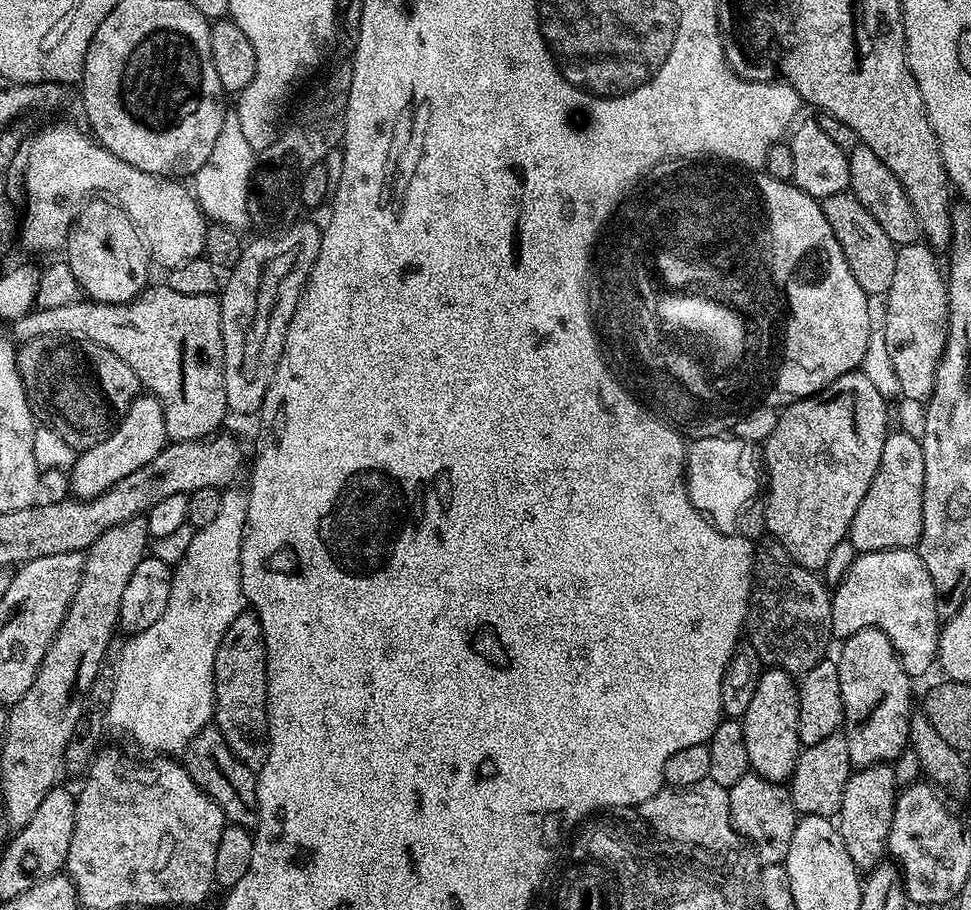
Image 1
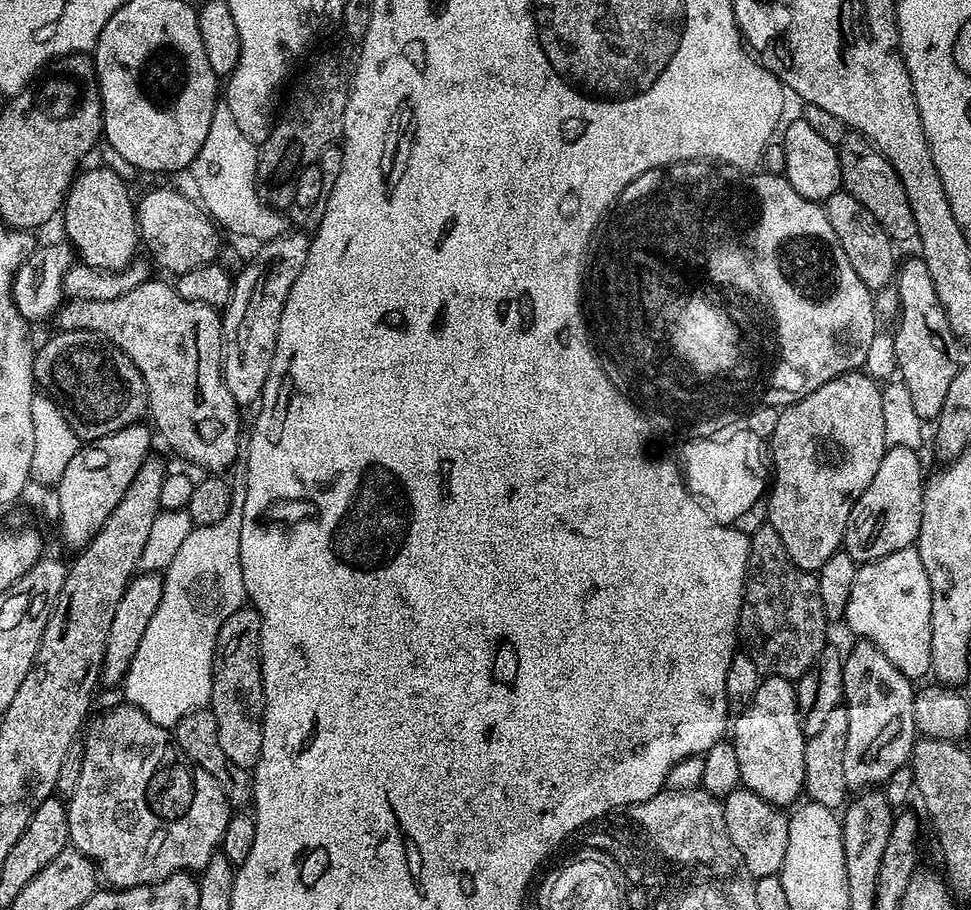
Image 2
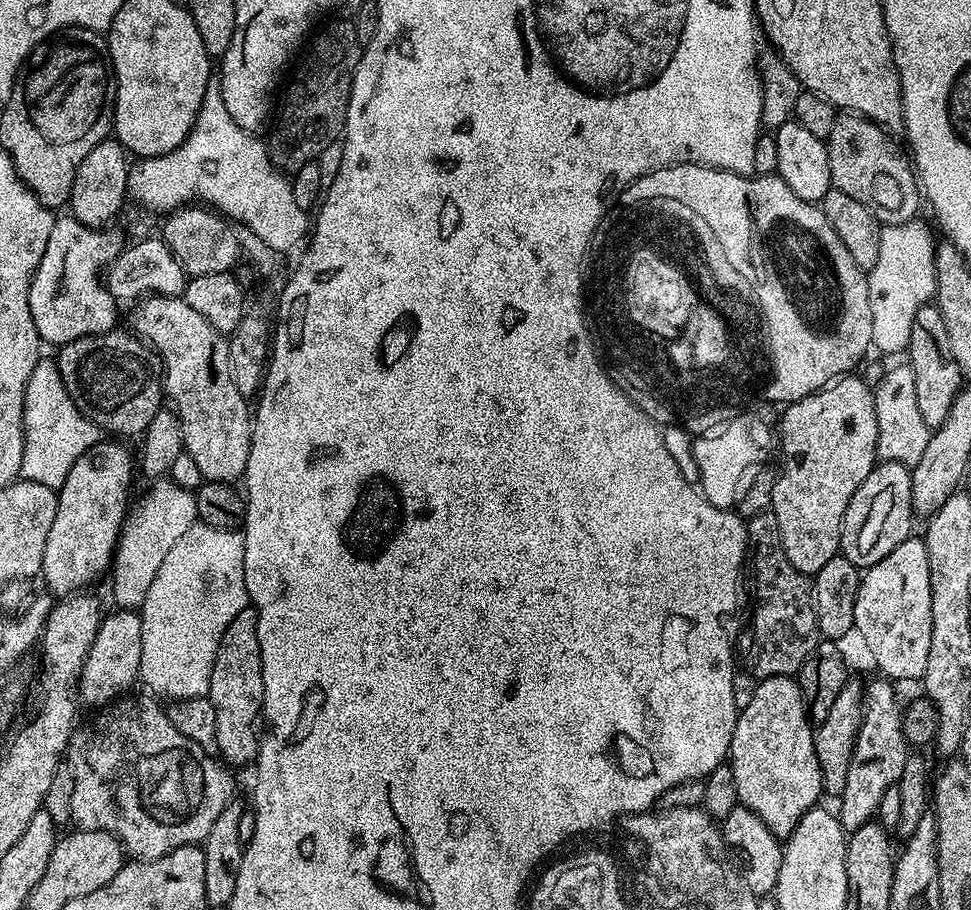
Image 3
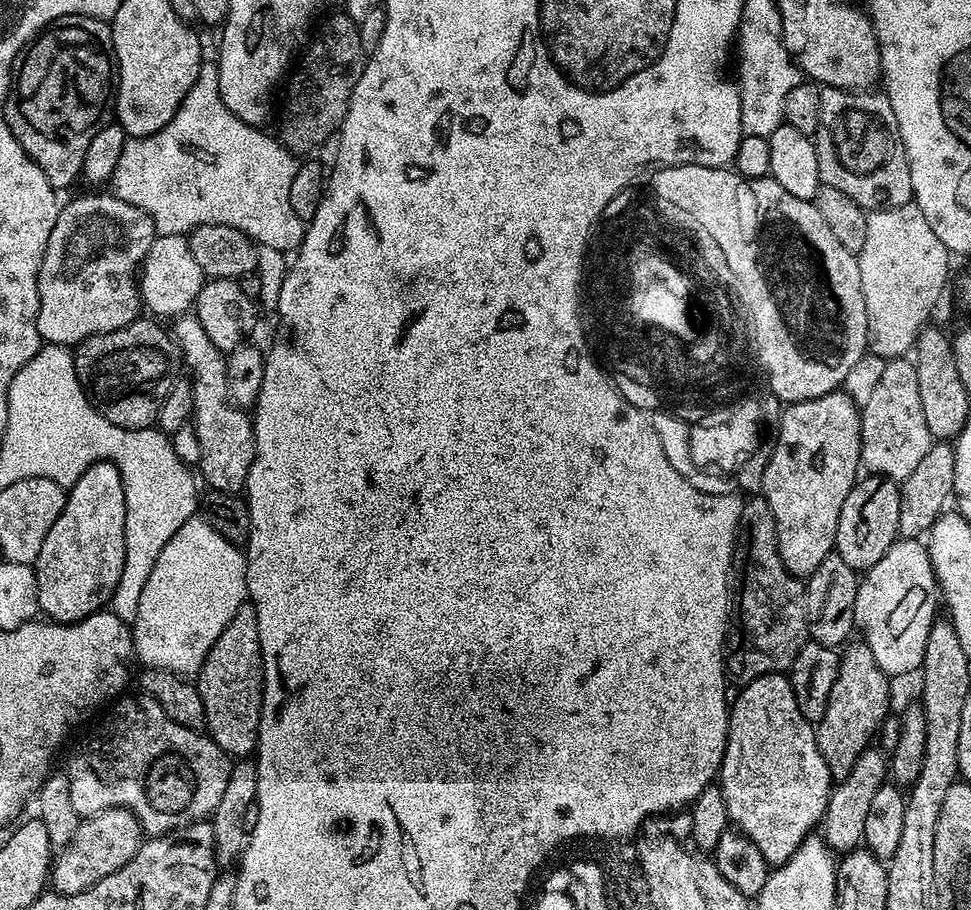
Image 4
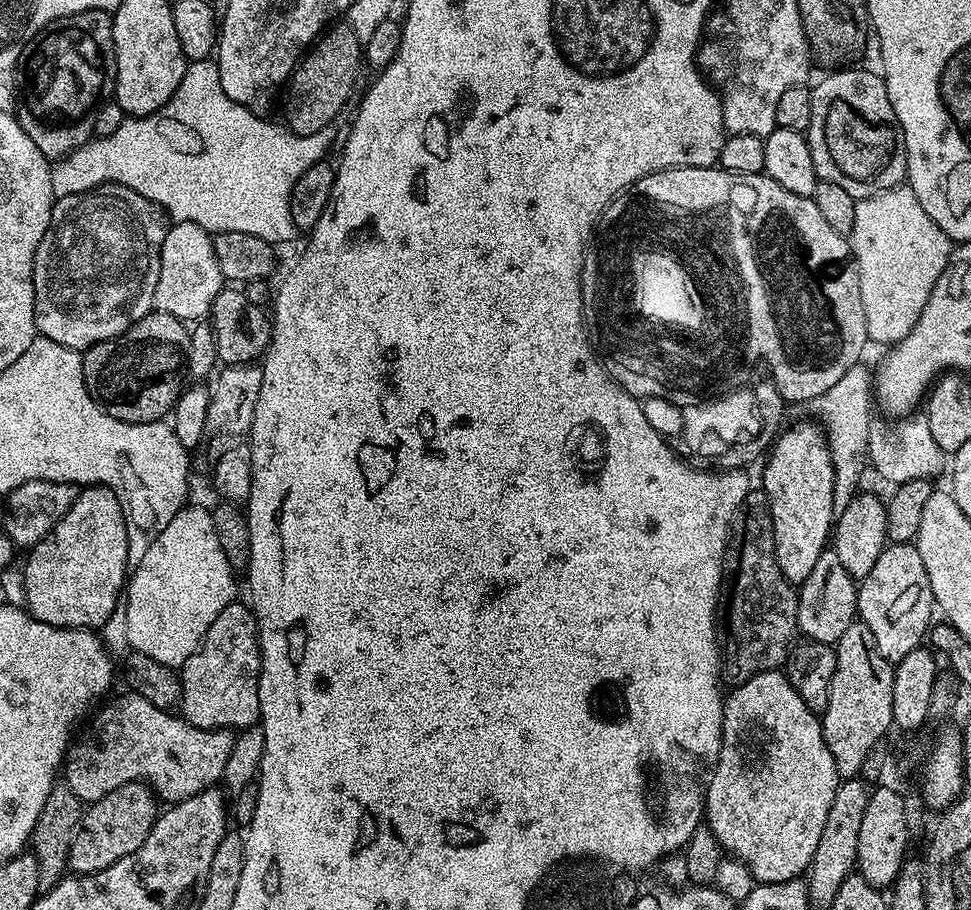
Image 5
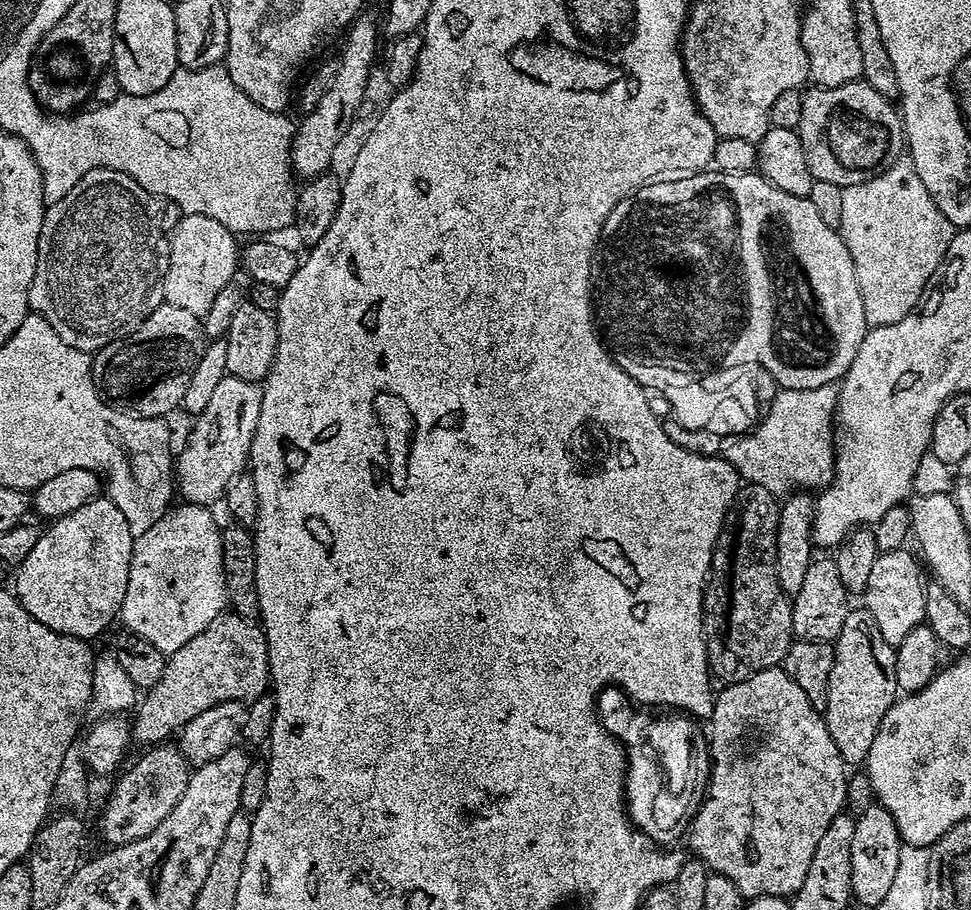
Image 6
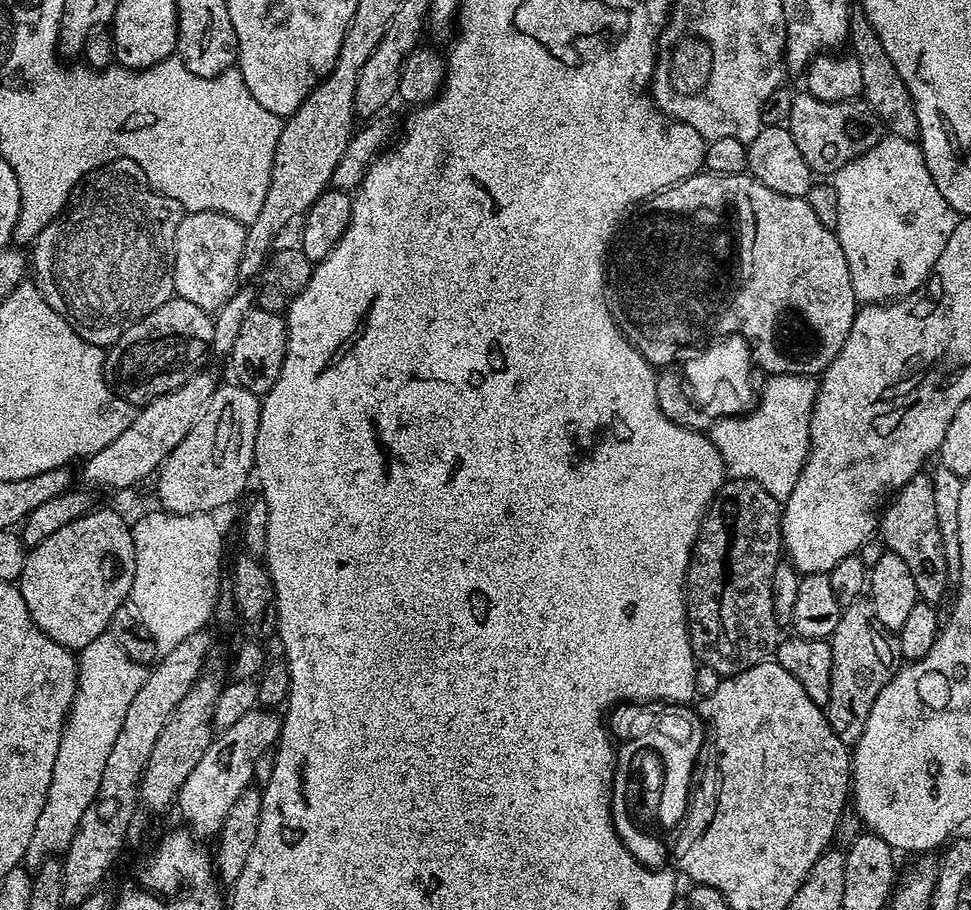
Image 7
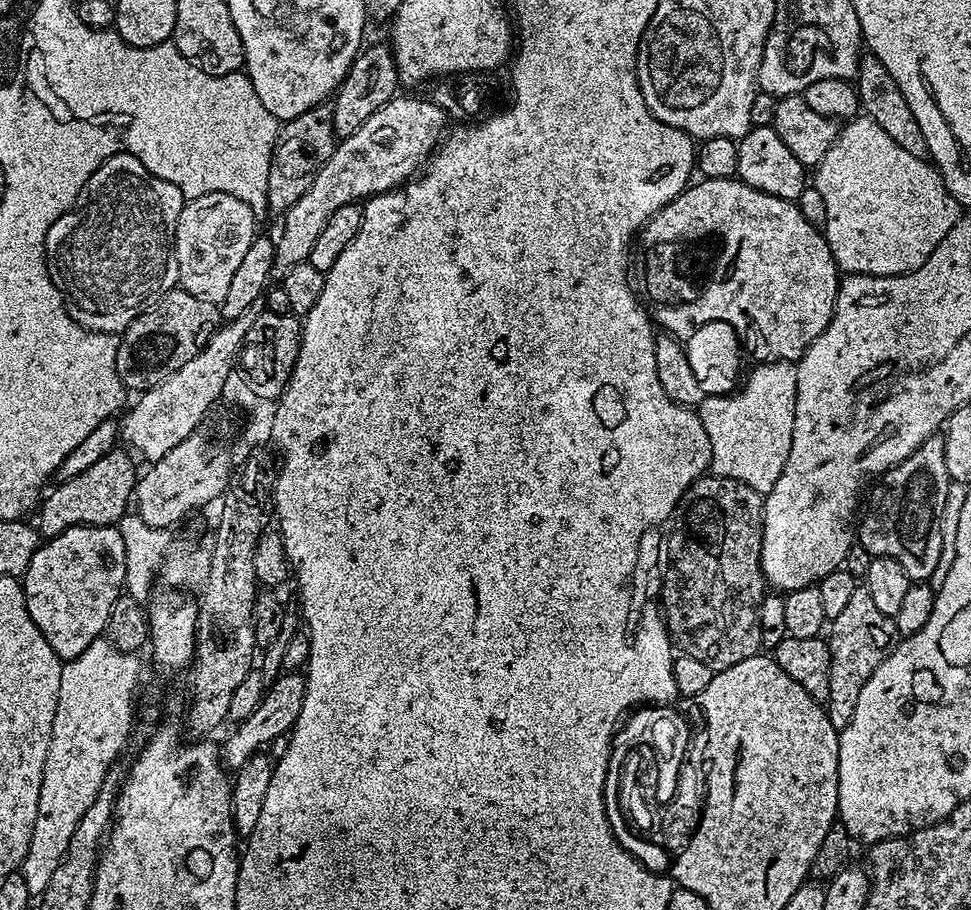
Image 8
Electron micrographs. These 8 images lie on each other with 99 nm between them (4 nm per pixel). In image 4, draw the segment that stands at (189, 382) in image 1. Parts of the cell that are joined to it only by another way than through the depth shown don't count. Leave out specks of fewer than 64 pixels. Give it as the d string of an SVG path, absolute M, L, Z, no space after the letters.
M185 314L175 324L174 336L182 353L183 363L192 371L190 379L194 402L191 423L202 446L199 475L202 480L204 475L211 491L243 493L244 483L247 480L249 483L254 472L252 463L256 457L256 433L253 421L245 409L234 403L228 391L225 353L220 352L214 342L210 342L210 338L206 338L206 330L202 330L195 315Z

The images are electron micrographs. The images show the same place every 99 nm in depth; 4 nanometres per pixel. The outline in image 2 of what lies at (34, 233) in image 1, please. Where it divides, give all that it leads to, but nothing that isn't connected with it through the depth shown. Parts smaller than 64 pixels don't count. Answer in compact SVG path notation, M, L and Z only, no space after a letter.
M156 188L136 204L136 226L139 239L148 252L171 274L194 270L203 264L213 263L222 247L221 233L213 217L195 199L183 196L172 188Z

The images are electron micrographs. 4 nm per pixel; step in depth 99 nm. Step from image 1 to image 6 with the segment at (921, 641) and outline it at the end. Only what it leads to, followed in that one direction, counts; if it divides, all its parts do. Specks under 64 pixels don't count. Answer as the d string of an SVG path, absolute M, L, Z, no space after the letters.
M903 547L892 552L881 552L876 557L870 573L870 582L866 582L866 590L862 593L863 603L868 612L878 622L878 630L882 630L882 638L893 646L900 644L914 626L925 623L924 589L926 579L920 573L922 564L915 556L911 556Z

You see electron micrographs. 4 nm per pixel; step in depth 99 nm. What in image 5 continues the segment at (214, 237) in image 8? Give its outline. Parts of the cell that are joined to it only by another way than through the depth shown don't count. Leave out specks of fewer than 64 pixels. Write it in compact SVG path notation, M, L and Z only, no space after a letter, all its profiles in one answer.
M176 222L169 227L162 242L158 290L154 290L155 311L185 322L203 321L211 313L214 298L226 284L212 241L210 233L194 222Z

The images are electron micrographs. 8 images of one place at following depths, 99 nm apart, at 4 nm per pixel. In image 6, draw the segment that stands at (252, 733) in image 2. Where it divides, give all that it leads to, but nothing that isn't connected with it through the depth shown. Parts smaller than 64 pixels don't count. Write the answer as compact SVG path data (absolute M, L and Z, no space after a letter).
M226 610L202 634L194 634L182 650L174 650L165 659L162 678L135 705L136 717L133 715L130 720L133 741L137 745L155 746L167 741L171 732L183 730L202 710L231 700L251 702L265 695L269 688L268 647L263 627L255 619Z

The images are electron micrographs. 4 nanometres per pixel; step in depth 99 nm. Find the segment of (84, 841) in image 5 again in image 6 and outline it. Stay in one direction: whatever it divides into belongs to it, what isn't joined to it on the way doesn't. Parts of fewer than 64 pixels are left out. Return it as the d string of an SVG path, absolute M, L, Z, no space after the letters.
M161 742L145 752L148 753L133 768L125 767L119 773L120 781L113 786L104 804L100 832L105 845L129 844L146 838L168 817L170 810L178 806L182 794L186 794L190 765L183 751L177 745L175 748L172 742Z

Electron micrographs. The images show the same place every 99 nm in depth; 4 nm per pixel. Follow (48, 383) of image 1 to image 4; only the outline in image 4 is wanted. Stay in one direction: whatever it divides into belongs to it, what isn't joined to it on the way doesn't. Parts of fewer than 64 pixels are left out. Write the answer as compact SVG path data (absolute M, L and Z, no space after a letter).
M138 318L133 324L119 328L113 332L103 332L91 336L75 345L72 361L78 374L78 382L84 387L84 393L91 400L109 424L119 428L151 428L156 424L156 415L170 390L170 386L178 378L176 372L182 368L182 353L174 339L173 333L163 328L163 323L155 319Z

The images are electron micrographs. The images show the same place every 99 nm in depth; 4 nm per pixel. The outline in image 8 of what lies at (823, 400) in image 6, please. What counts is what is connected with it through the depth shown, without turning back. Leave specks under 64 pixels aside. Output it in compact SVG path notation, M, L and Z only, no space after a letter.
M779 360L769 364L760 362L755 366L757 368L749 376L747 373L746 379L735 392L729 392L727 396L705 396L698 405L698 411L702 426L706 426L706 438L710 438L711 475L734 478L738 482L748 484L761 494L767 494L774 486L774 482L778 482L778 476L786 466L786 458L790 458L798 374L796 364L790 360Z

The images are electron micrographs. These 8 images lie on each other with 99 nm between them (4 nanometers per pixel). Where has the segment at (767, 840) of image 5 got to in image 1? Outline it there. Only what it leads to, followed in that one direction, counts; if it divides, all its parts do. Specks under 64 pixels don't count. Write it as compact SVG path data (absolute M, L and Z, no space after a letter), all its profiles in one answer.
M781 668L761 671L754 698L742 718L748 767L753 773L773 782L788 782L802 745L798 738L798 706L800 694L798 684L789 672Z

